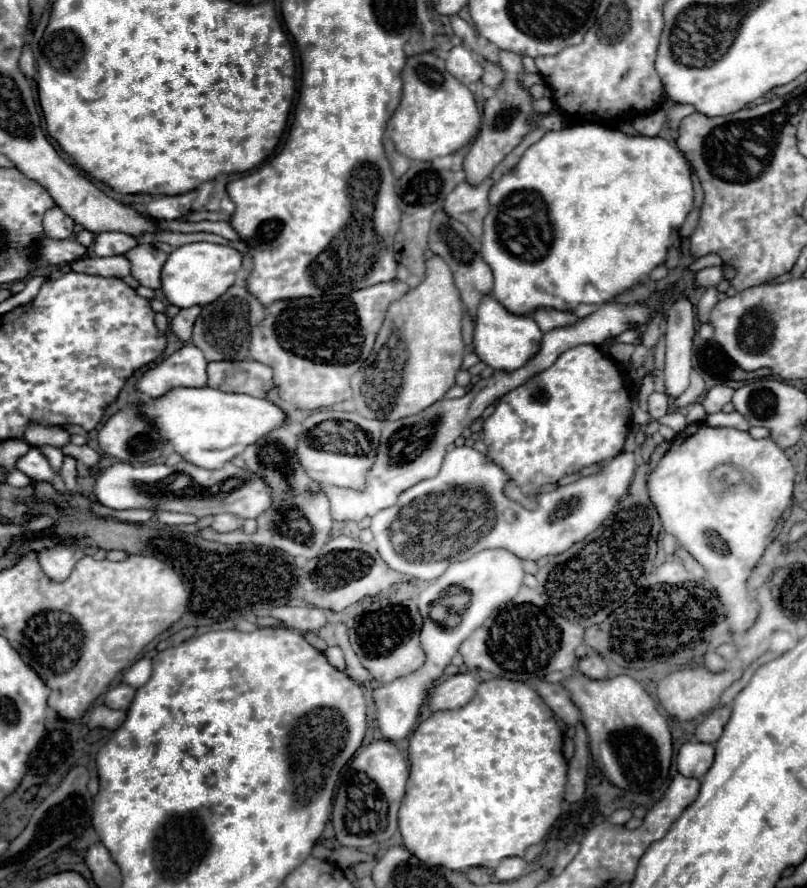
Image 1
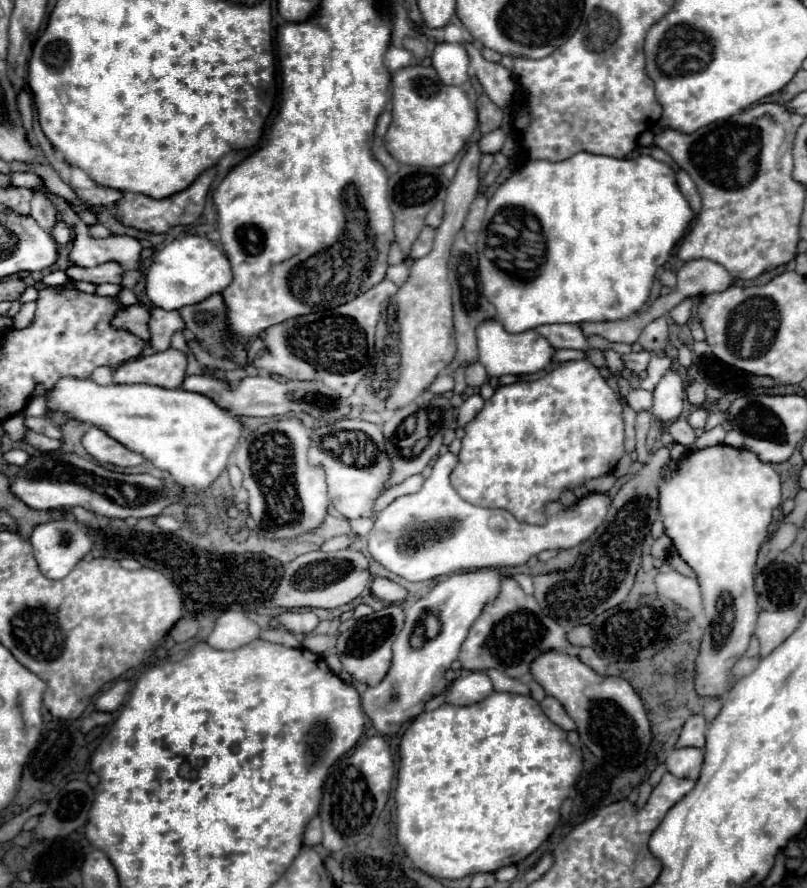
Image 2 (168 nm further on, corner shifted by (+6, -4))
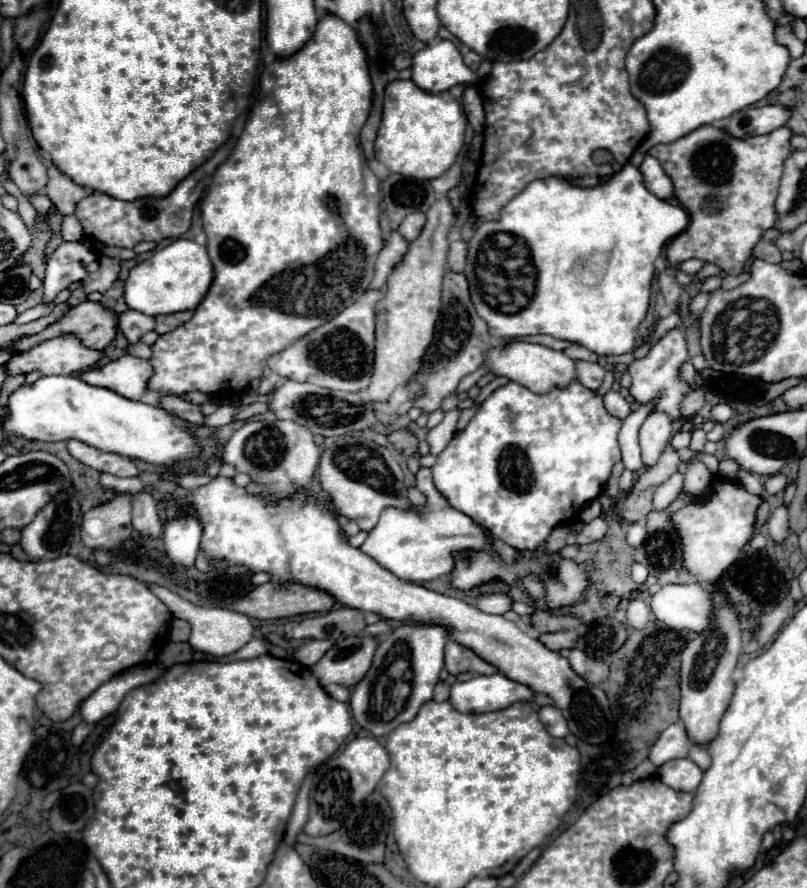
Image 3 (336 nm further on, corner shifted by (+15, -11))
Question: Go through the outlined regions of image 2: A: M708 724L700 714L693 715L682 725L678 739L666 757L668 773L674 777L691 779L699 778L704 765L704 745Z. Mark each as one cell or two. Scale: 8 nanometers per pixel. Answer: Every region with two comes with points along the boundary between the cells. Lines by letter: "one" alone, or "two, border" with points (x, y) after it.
A: two, border (673, 749), (684, 746), (700, 747), (702, 749)

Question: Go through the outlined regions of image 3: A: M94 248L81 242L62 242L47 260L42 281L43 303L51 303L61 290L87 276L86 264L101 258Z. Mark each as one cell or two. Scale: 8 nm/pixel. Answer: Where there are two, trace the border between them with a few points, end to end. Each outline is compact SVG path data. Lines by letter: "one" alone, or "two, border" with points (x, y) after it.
A: one

